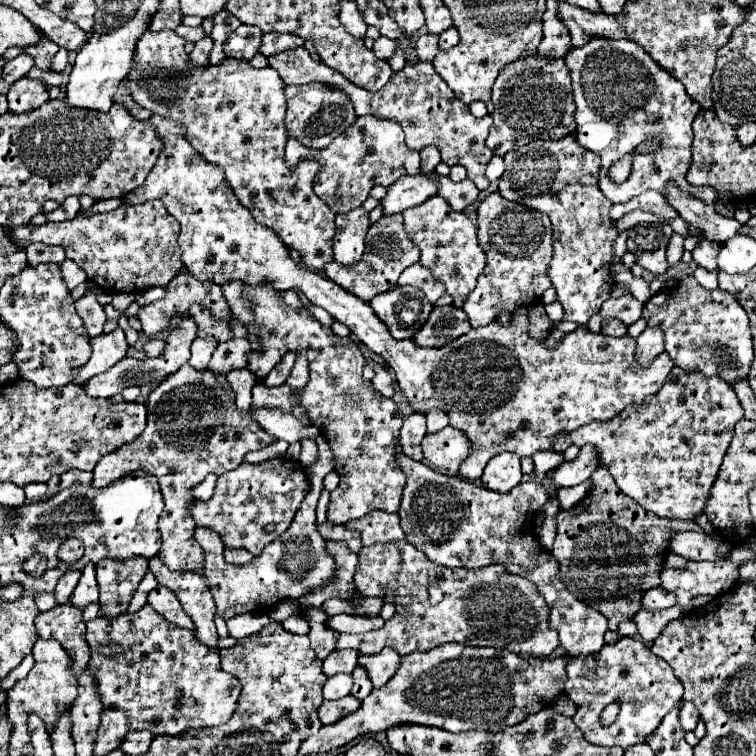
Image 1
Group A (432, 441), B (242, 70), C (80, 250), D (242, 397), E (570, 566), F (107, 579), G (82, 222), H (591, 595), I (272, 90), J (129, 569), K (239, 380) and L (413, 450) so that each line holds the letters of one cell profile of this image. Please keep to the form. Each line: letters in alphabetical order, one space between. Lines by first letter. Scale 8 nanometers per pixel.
A
B I
C G
D K
E H
F J
L

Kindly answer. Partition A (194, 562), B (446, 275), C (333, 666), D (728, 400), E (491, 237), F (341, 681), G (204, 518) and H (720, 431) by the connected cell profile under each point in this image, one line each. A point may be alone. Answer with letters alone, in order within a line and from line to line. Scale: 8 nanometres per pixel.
A
B
C
D H
E
F
G

